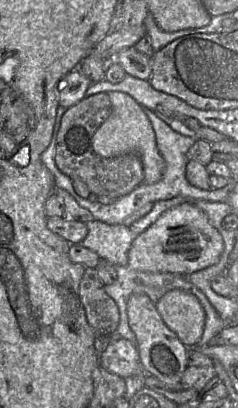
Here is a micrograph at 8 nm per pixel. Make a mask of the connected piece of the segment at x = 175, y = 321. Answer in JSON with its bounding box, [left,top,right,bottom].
[156,289,205,348]

